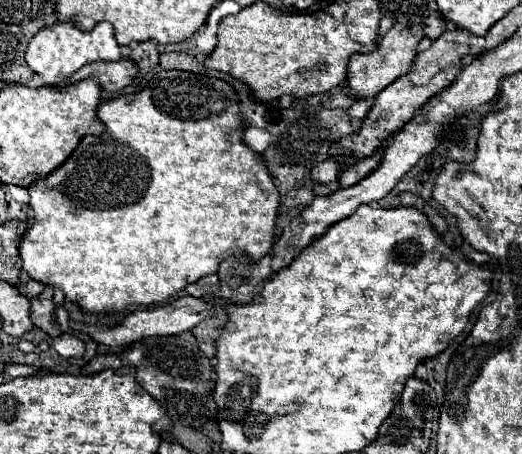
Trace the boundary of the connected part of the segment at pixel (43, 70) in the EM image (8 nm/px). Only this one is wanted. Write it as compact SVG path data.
M55 22L47 28L41 28L31 38L27 52L25 52L25 60L33 68L33 72L43 78L47 86L61 86L85 64L91 64L95 60L115 62L115 60L121 60L121 52L115 40L113 26L109 22L99 22L91 32L79 30L73 22Z

